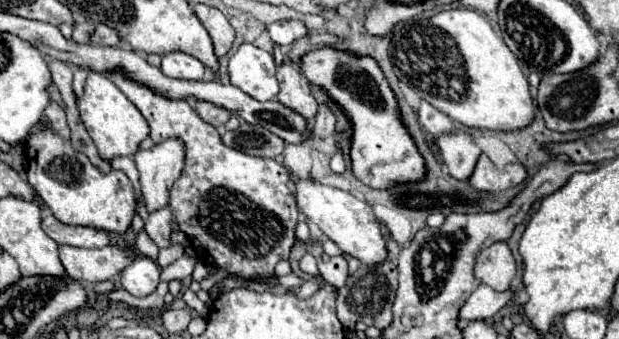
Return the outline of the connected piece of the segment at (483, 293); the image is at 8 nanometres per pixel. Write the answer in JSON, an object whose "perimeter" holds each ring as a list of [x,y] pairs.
{"perimeter":[[[481,284],[465,302],[465,306],[459,310],[459,318],[463,320],[481,320],[481,318],[493,318],[507,302],[511,302],[511,290],[499,294],[491,290],[489,286]]]}

